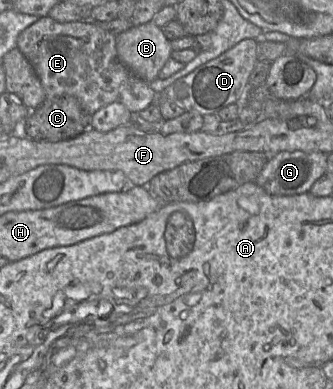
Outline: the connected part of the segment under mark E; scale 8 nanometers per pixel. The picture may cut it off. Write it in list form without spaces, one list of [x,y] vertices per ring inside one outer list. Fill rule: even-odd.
[[[49,16],[40,17],[17,37],[17,48],[33,66],[45,92],[45,98],[75,97],[81,108],[92,115],[100,108],[114,102],[122,103],[135,115],[150,104],[157,103],[157,93],[129,70],[117,57],[116,36],[105,31],[93,20],[59,23]]]

